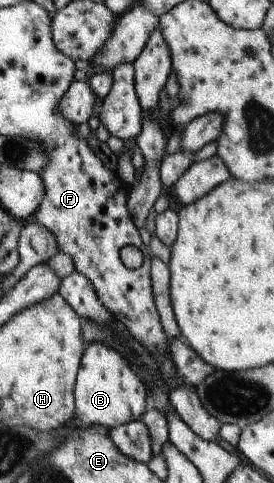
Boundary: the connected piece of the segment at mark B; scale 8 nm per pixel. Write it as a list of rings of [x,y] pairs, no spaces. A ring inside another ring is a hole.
[[[103,343],[85,344],[75,384],[73,385],[74,416],[89,425],[99,425],[107,431],[141,418],[145,412],[146,388],[134,368],[115,349]]]

